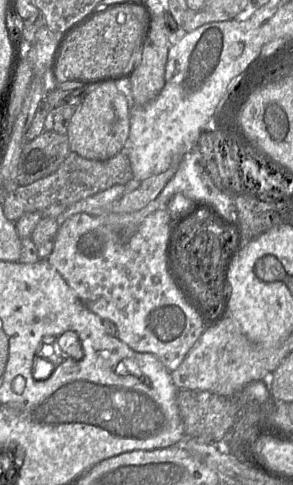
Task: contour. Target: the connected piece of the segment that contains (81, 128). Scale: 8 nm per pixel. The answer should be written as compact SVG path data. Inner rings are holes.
M106 82L91 88L76 109L66 136L70 150L89 160L107 160L120 153L129 136L131 100L121 93L116 84Z

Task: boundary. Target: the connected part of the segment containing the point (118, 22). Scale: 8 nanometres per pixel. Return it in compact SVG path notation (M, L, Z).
M133 5L112 7L91 20L81 22L61 40L52 69L55 80L58 84L67 81L90 82L131 74L140 59L151 23L152 12Z

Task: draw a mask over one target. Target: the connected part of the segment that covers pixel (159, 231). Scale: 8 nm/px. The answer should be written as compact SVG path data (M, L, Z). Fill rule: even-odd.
M168 210L157 211L145 219L131 214L98 217L76 214L60 224L54 248L47 258L88 309L115 324L121 341L134 351L153 354L170 372L179 367L206 328L170 278L172 236L176 238Z

